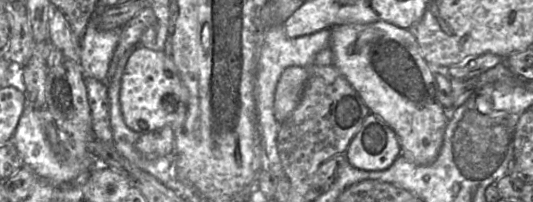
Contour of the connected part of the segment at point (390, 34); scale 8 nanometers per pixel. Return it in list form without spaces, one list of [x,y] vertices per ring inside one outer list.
[[[377,21],[330,28],[333,66],[359,93],[370,114],[380,117],[397,135],[401,154],[417,165],[430,165],[443,144],[449,113],[436,97],[435,69],[422,57],[412,29]]]

